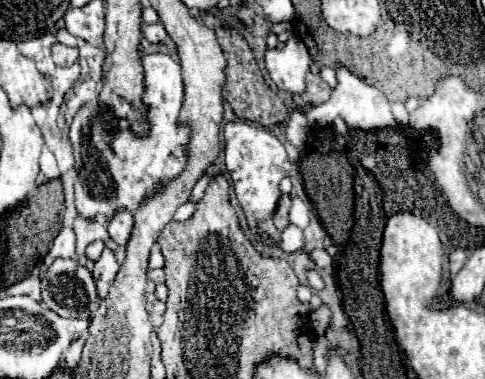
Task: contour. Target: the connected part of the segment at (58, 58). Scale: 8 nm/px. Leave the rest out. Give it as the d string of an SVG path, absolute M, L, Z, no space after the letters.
M52 44L52 58L56 66L72 66L78 60L78 48L70 48L64 44Z

